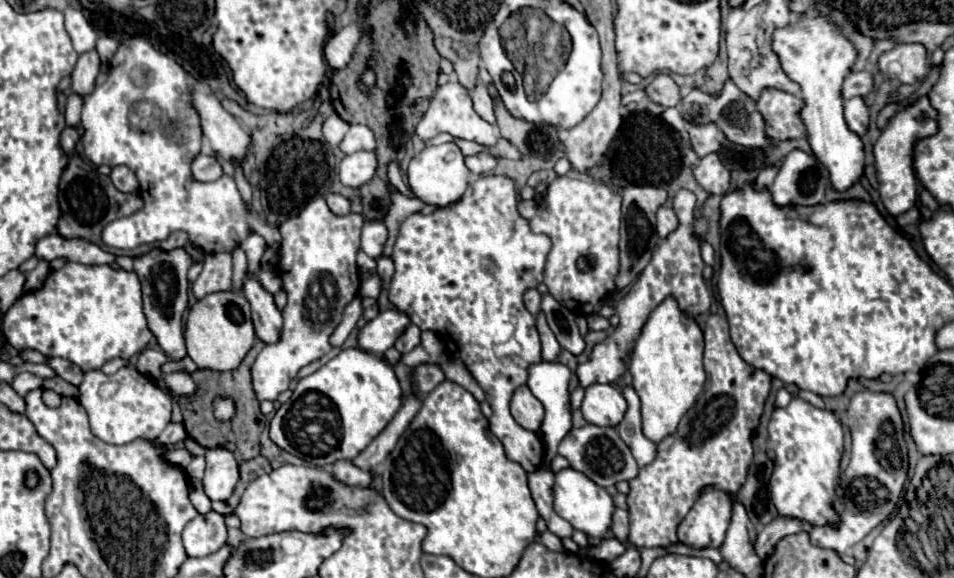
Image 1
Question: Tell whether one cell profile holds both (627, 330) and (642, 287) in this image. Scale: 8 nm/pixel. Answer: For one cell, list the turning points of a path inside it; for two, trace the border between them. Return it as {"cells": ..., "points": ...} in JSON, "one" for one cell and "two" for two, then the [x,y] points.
{"cells":"one","points":[[634,309]]}

